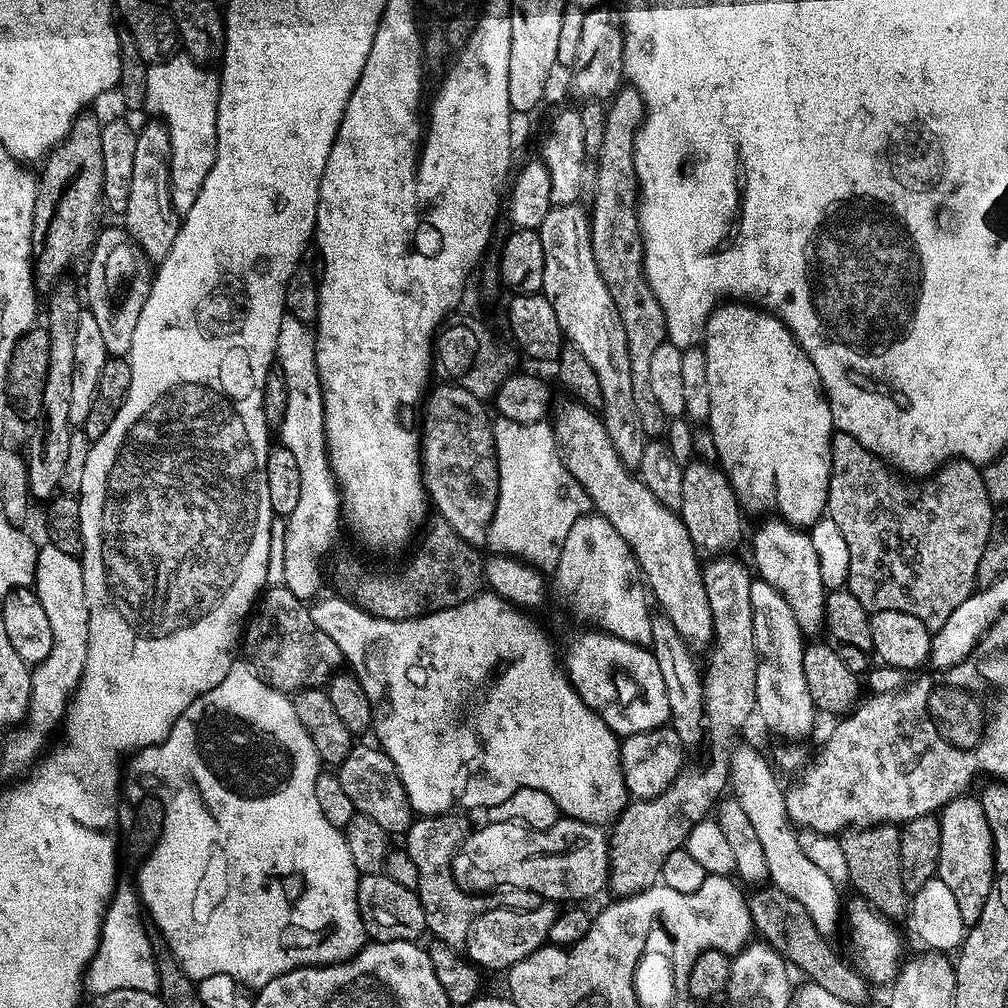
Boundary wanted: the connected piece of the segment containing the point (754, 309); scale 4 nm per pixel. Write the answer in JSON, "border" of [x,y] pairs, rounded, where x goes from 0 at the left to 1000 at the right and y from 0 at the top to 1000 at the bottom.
{"border":[[[741,300],[711,301],[710,307],[703,312],[702,319],[696,326],[696,344],[700,351],[700,379],[704,379],[704,411],[700,418],[700,425],[707,431],[708,440],[711,442],[710,456],[726,479],[726,485],[738,498],[741,496],[767,496],[771,506],[774,507],[771,509],[783,520],[795,526],[805,525],[806,521],[818,511],[821,499],[821,472],[825,469],[823,441],[827,432],[827,422],[821,395],[817,391],[813,373],[808,367],[804,355],[798,350],[793,339],[786,334],[786,329],[778,322],[777,317],[773,317],[769,312],[759,310],[757,306]]]}

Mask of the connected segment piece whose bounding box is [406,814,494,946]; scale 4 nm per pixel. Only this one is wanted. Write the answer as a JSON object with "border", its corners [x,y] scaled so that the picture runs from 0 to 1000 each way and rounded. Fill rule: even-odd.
{"border":[[[441,808],[439,810],[417,810],[410,813],[403,826],[403,840],[415,859],[417,893],[421,896],[421,906],[425,916],[424,924],[432,932],[449,938],[456,938],[463,934],[464,924],[473,909],[489,900],[490,893],[484,887],[469,887],[456,881],[448,866],[448,856],[453,843],[464,830],[466,824],[465,811],[458,808]]]}

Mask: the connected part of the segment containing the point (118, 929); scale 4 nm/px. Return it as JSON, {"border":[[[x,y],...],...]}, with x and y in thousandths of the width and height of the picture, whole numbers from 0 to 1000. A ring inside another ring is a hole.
{"border":[[[119,883],[111,890],[111,896],[104,904],[101,914],[99,938],[81,969],[82,979],[86,983],[88,980],[92,989],[104,988],[113,982],[155,984],[160,979],[149,925],[143,922],[139,905],[141,906],[141,897],[134,884]]]}

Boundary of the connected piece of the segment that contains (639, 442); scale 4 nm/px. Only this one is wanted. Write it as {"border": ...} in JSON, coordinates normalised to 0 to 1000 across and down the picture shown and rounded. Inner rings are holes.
{"border":[[[571,202],[550,204],[535,222],[534,229],[538,236],[540,249],[540,284],[538,293],[550,304],[550,312],[554,312],[554,323],[561,336],[573,347],[577,347],[585,363],[589,363],[589,371],[593,371],[593,379],[597,379],[597,416],[601,431],[605,431],[605,438],[609,438],[609,446],[613,446],[613,454],[624,466],[634,465],[641,434],[637,427],[637,419],[629,407],[629,387],[625,383],[625,351],[621,347],[621,327],[617,327],[617,315],[613,315],[613,308],[609,304],[609,296],[605,296],[605,288],[601,288],[601,280],[597,280],[597,272],[593,272],[593,264],[589,260],[587,247],[587,227],[585,214]]]}

